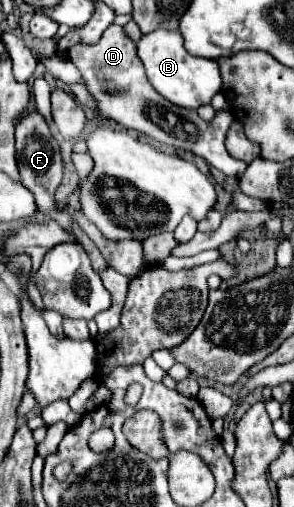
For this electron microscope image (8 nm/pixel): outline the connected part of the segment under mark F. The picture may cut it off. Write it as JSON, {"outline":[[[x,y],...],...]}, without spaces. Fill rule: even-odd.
{"outline":[[[38,112],[26,114],[16,126],[16,160],[18,160],[20,182],[34,194],[38,208],[52,220],[58,220],[62,228],[72,232],[72,228],[70,228],[72,216],[68,212],[56,212],[56,206],[54,206],[54,190],[58,188],[58,184],[62,180],[60,148],[58,148],[58,142],[54,140],[54,136],[50,134],[50,128],[46,126],[44,118]]]}

